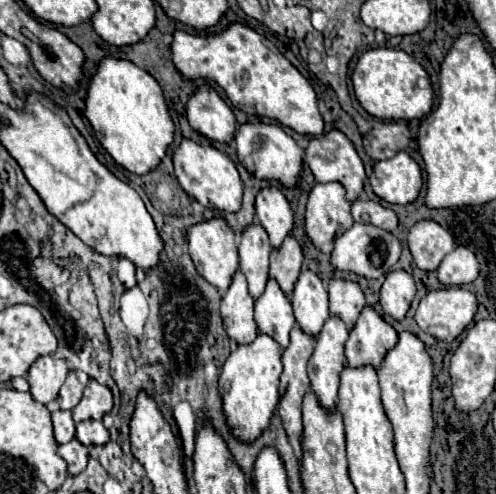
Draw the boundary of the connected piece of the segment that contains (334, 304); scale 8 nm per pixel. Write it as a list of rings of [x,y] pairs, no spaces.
[[[330,280],[328,296],[330,296],[330,314],[340,316],[346,328],[352,330],[352,324],[356,324],[360,312],[366,306],[360,286],[348,280]]]

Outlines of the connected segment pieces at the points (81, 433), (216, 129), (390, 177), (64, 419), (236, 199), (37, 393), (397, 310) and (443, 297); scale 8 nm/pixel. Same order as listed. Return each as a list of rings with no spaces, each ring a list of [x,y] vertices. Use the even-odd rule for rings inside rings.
[[[84,420],[76,424],[76,438],[84,446],[102,446],[110,442],[110,434],[100,420]]]
[[[204,84],[188,100],[186,114],[190,126],[204,138],[220,144],[230,144],[234,140],[238,130],[236,116],[212,86]]]
[[[398,152],[394,158],[374,164],[370,186],[388,204],[410,204],[422,188],[422,170],[406,152]]]
[[[70,410],[52,412],[52,424],[54,424],[54,438],[58,444],[66,444],[74,438],[74,420]]]
[[[182,140],[180,148],[174,152],[174,174],[182,186],[182,190],[198,200],[204,208],[214,208],[222,212],[238,212],[242,206],[242,190],[244,184],[236,170],[236,164],[228,158],[228,154],[216,150],[214,146],[200,146],[192,140]]]
[[[42,356],[28,370],[30,394],[34,396],[36,402],[48,404],[56,400],[66,376],[68,376],[66,360],[54,356]]]
[[[404,270],[390,272],[380,290],[380,304],[384,314],[394,320],[402,320],[410,308],[410,302],[416,294],[416,284],[412,276]]]
[[[444,288],[428,292],[416,310],[416,324],[430,336],[452,342],[474,320],[478,302],[464,288]]]

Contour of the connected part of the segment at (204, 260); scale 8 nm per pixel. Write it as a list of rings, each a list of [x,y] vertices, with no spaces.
[[[222,218],[200,222],[188,230],[188,244],[192,262],[196,264],[200,276],[204,276],[204,280],[218,288],[220,294],[224,294],[228,290],[228,284],[232,284],[232,276],[238,272],[238,248],[234,240],[234,230]]]

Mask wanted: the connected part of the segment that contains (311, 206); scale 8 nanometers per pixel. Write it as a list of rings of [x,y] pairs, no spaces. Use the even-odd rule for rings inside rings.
[[[338,182],[314,184],[306,204],[306,234],[312,244],[322,254],[330,254],[338,228],[346,232],[352,224],[354,220],[350,202],[344,196],[344,186]]]

